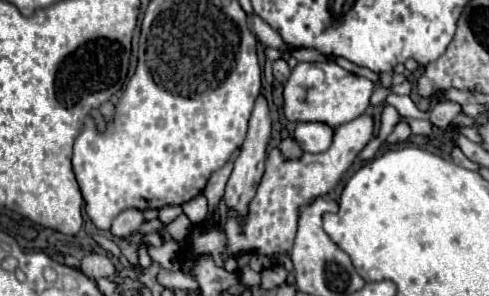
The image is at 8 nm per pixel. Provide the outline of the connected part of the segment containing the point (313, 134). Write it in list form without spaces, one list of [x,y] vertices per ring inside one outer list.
[[[301,122],[295,130],[295,140],[303,152],[323,152],[331,146],[333,128],[319,122]]]

